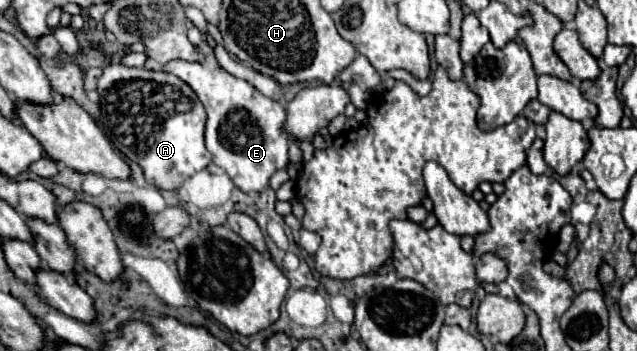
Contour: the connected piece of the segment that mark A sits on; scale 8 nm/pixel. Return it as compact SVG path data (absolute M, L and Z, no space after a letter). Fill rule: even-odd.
M110 63L104 67L102 77L98 79L98 93L100 93L100 109L102 109L102 129L106 137L114 143L114 147L122 155L126 155L130 161L142 167L144 179L148 183L160 189L176 189L192 173L206 169L206 165L212 161L212 155L204 147L204 123L206 123L204 107L196 97L196 93L176 75ZM166 107L192 107L192 109L174 111Z

